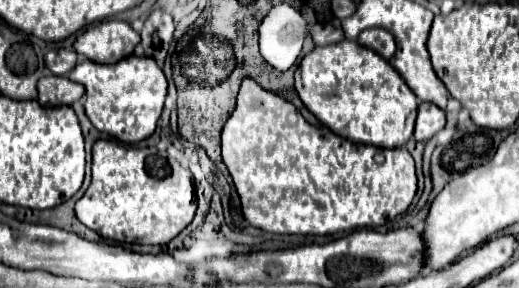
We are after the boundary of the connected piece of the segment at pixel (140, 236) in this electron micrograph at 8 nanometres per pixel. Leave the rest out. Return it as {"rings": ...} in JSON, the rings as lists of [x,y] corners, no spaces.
{"rings":[[[110,140],[96,141],[92,156],[92,184],[86,194],[76,202],[76,216],[86,228],[98,232],[102,238],[112,242],[162,246],[176,238],[192,222],[194,212],[196,196],[190,170],[182,168],[176,160],[172,160],[170,164],[168,158],[160,156],[156,148],[122,148]]]}

